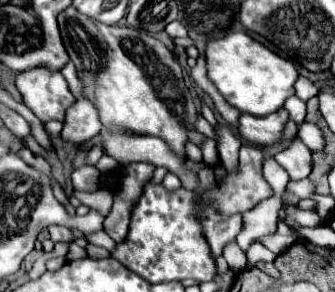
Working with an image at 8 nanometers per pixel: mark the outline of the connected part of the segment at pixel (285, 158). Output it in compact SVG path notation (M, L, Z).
M294 138L292 144L274 158L290 174L290 180L302 180L312 172L312 152L300 138Z

